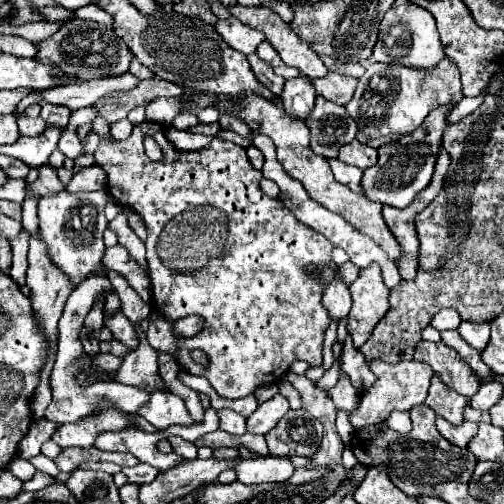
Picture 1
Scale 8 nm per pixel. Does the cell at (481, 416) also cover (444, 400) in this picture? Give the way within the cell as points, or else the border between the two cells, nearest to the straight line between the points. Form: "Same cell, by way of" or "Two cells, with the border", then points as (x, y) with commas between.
Two cells, with the border (466, 421), (464, 419), (464, 409), (468, 401), (468, 398)

